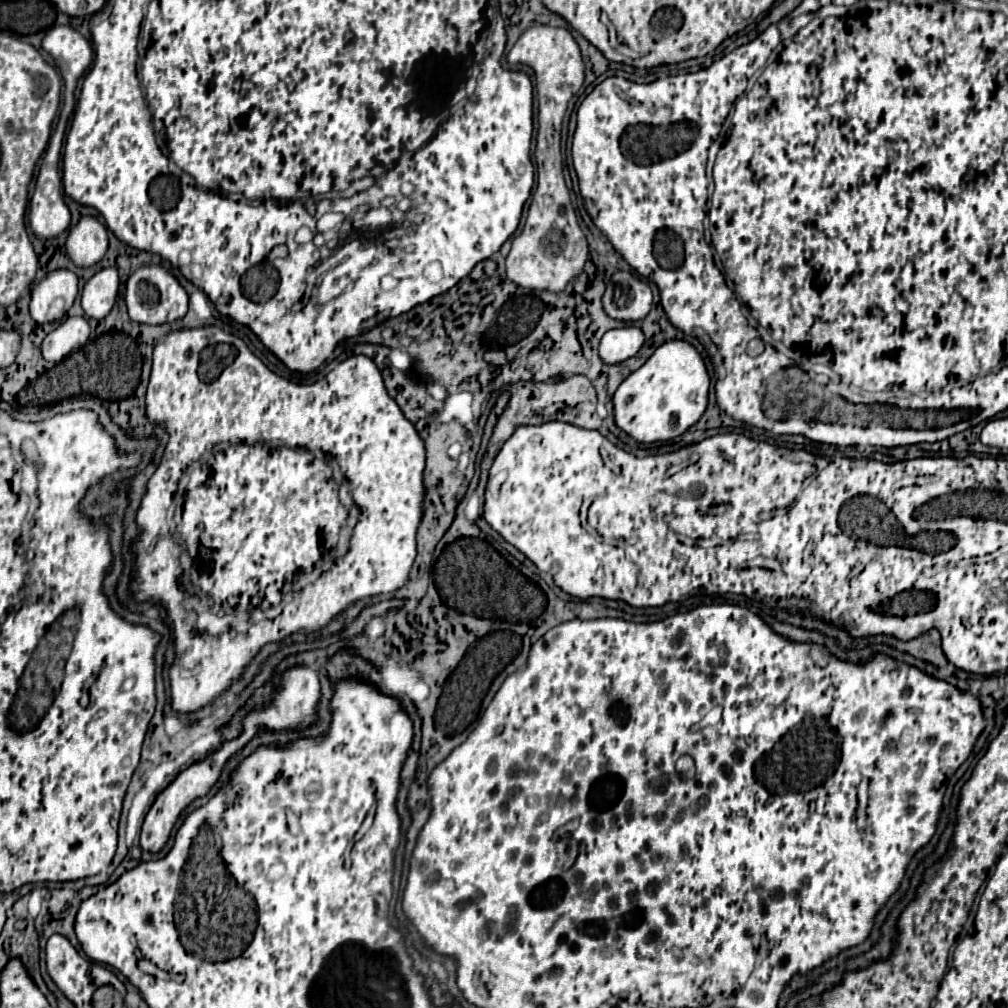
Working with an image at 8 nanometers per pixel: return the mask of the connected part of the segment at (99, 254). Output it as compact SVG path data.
M92 216L80 218L76 226L70 228L66 240L66 254L78 268L88 268L98 264L108 250L108 232Z

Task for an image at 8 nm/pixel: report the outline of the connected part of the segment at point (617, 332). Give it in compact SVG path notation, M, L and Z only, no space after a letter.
M636 326L614 328L604 334L600 340L600 358L606 364L622 364L624 360L638 354L644 344L644 334Z

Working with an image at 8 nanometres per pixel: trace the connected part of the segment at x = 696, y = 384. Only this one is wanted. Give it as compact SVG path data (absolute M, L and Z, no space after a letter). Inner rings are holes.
M670 340L618 386L614 394L614 422L636 442L652 444L676 438L704 414L708 406L708 386L710 378L696 348L684 340Z

